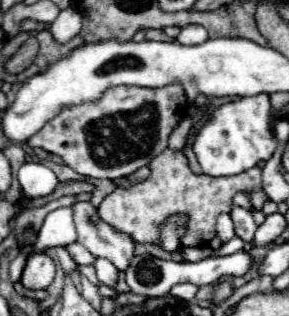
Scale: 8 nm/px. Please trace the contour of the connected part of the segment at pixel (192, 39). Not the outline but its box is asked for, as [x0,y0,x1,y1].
[177,25,209,45]

